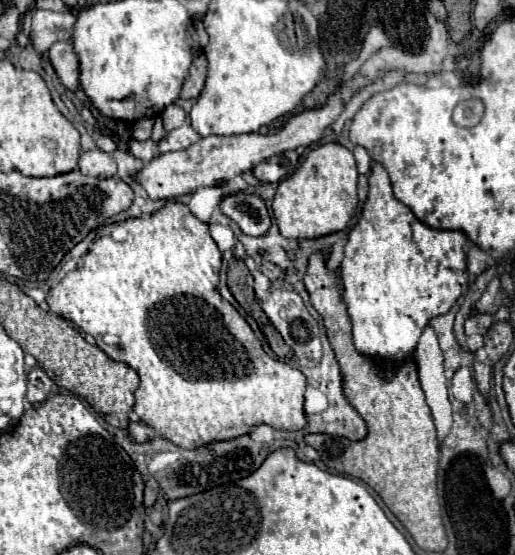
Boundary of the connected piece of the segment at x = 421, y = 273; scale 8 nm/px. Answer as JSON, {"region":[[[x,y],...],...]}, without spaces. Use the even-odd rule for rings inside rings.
{"region":[[[372,163],[368,181],[370,181],[368,199],[362,207],[362,217],[348,235],[340,275],[344,283],[344,301],[348,305],[348,315],[352,319],[356,349],[380,361],[390,359],[392,365],[396,365],[412,357],[412,351],[428,321],[436,315],[448,313],[450,307],[460,297],[460,293],[466,289],[468,271],[466,251],[462,245],[468,241],[468,237],[464,231],[432,229],[420,223],[420,219],[394,197],[390,177],[380,163]]]}

